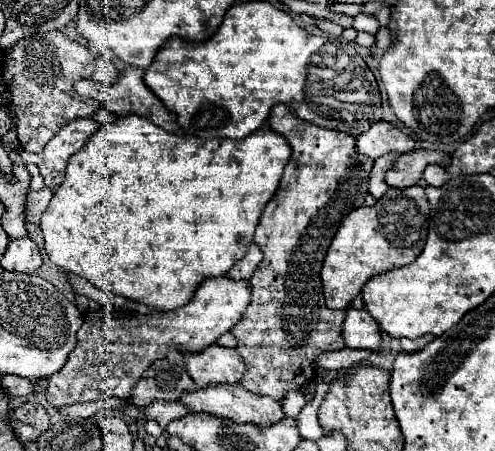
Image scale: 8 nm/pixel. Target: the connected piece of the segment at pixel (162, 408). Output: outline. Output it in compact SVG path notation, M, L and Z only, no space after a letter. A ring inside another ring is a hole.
M152 401L150 405L146 405L146 407L138 407L146 417L150 417L150 419L156 419L158 421L158 425L160 427L164 427L166 429L166 425L172 421L172 419L180 419L180 417L184 417L186 413L188 413L188 409L180 403L180 401L174 401L174 403L170 403L170 401Z

